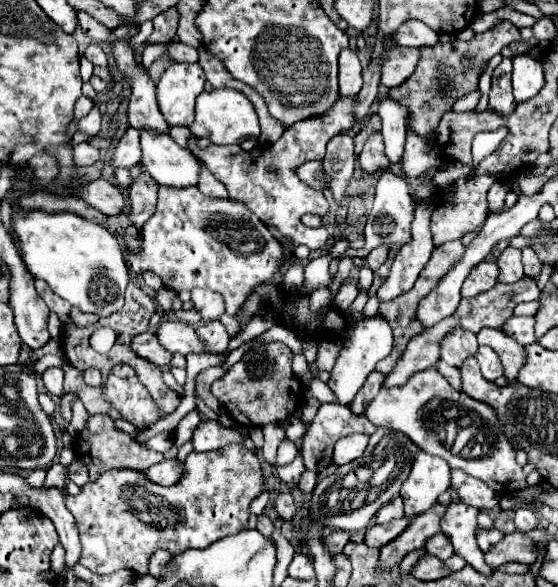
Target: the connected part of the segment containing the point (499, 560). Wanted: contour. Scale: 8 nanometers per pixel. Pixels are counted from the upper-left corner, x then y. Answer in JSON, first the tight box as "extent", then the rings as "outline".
{"extent":[486,531,536,569],"outline":[[[514,531],[514,533],[506,535],[500,541],[500,545],[494,545],[486,553],[486,561],[488,561],[488,565],[492,565],[492,569],[498,569],[502,563],[508,563],[508,561],[534,563],[536,557],[532,557],[532,549],[528,549],[528,545],[532,545],[532,539],[526,533]]]}

